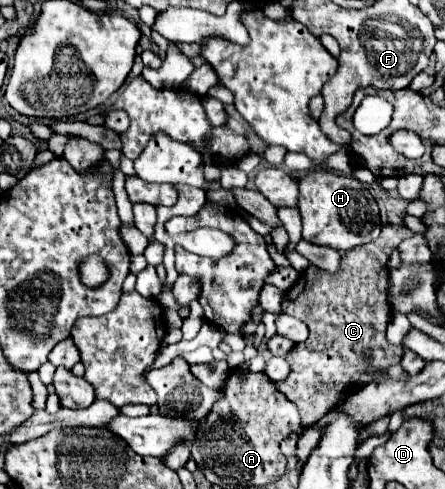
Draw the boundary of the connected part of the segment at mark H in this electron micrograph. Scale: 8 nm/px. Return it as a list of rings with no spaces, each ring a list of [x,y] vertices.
[[[324,170],[310,172],[298,184],[298,210],[302,216],[302,238],[316,246],[346,252],[374,242],[380,236],[378,204],[364,184],[352,176],[340,176]]]

